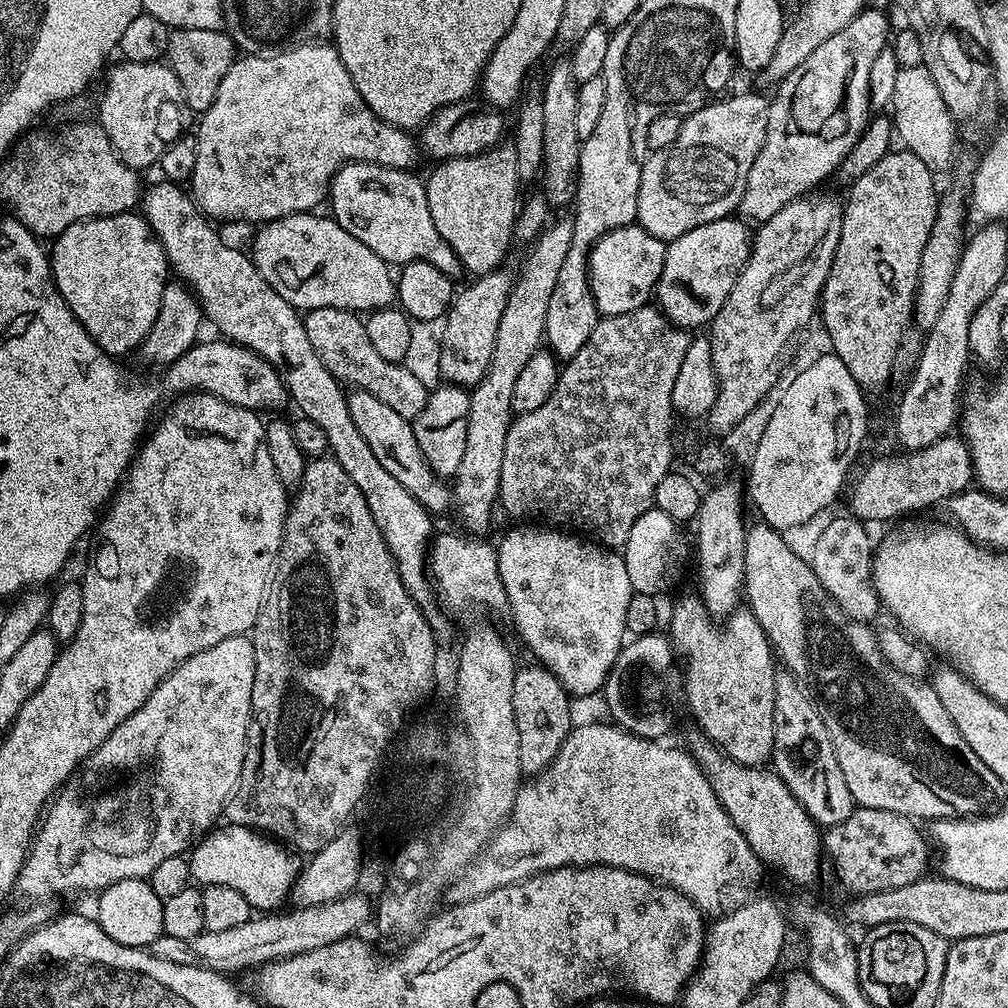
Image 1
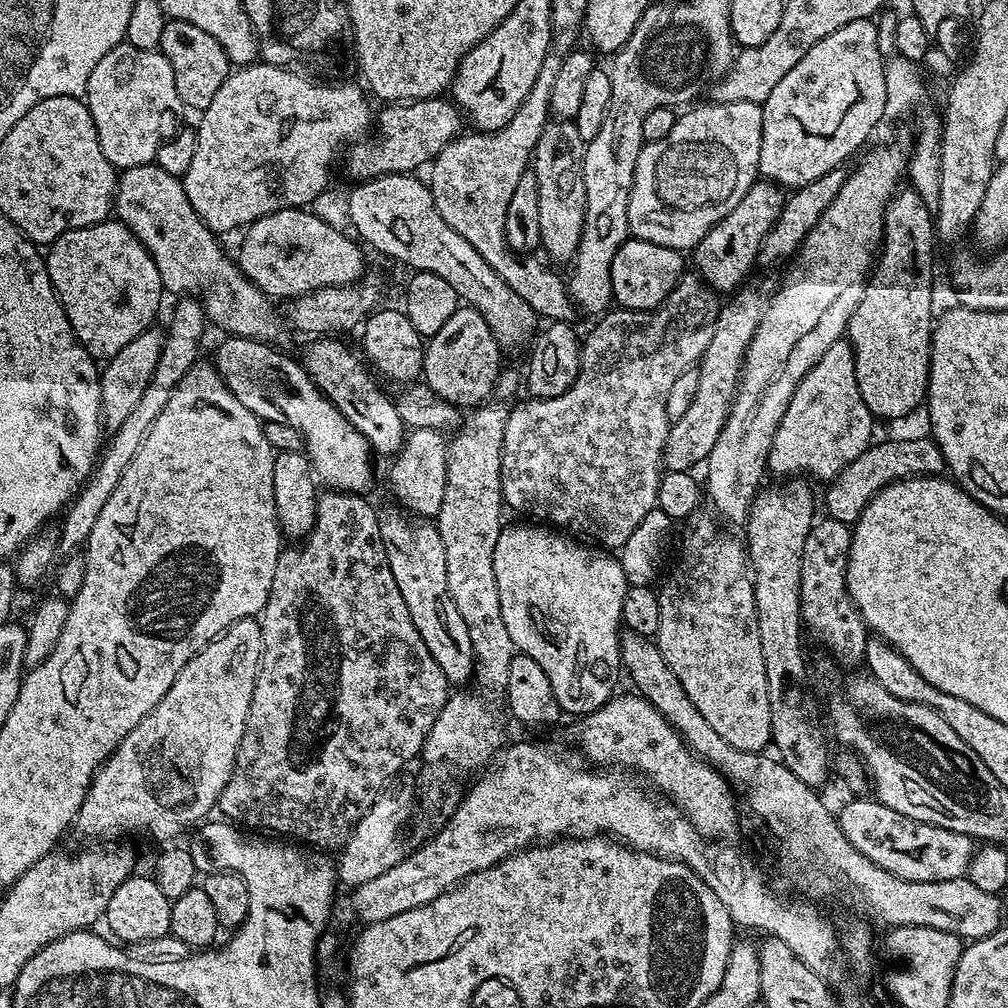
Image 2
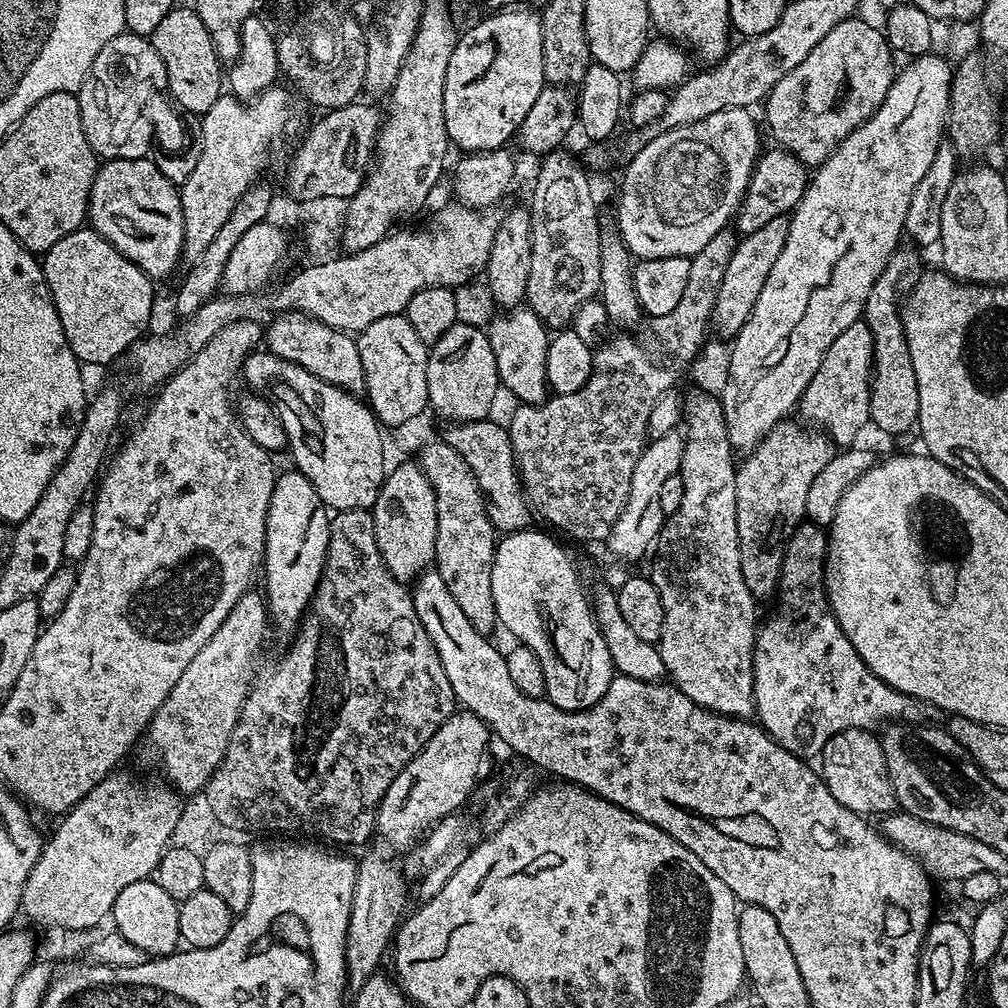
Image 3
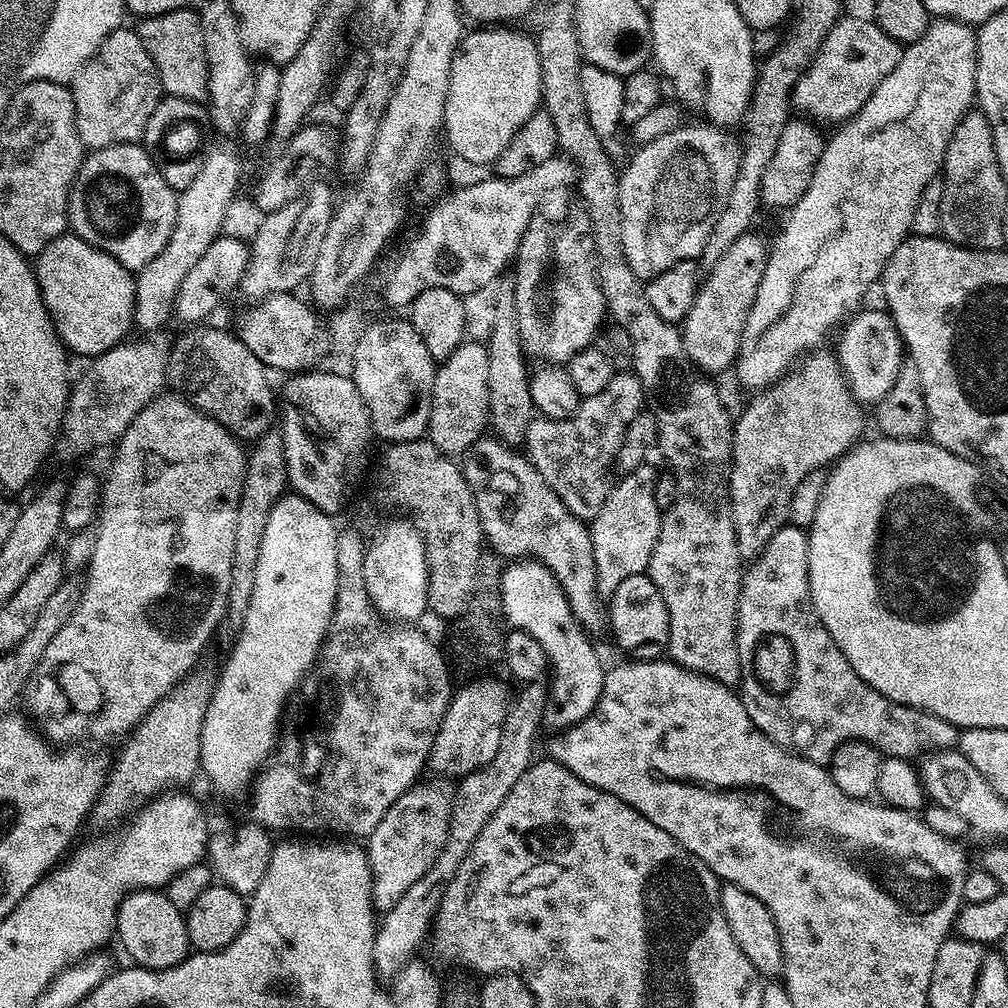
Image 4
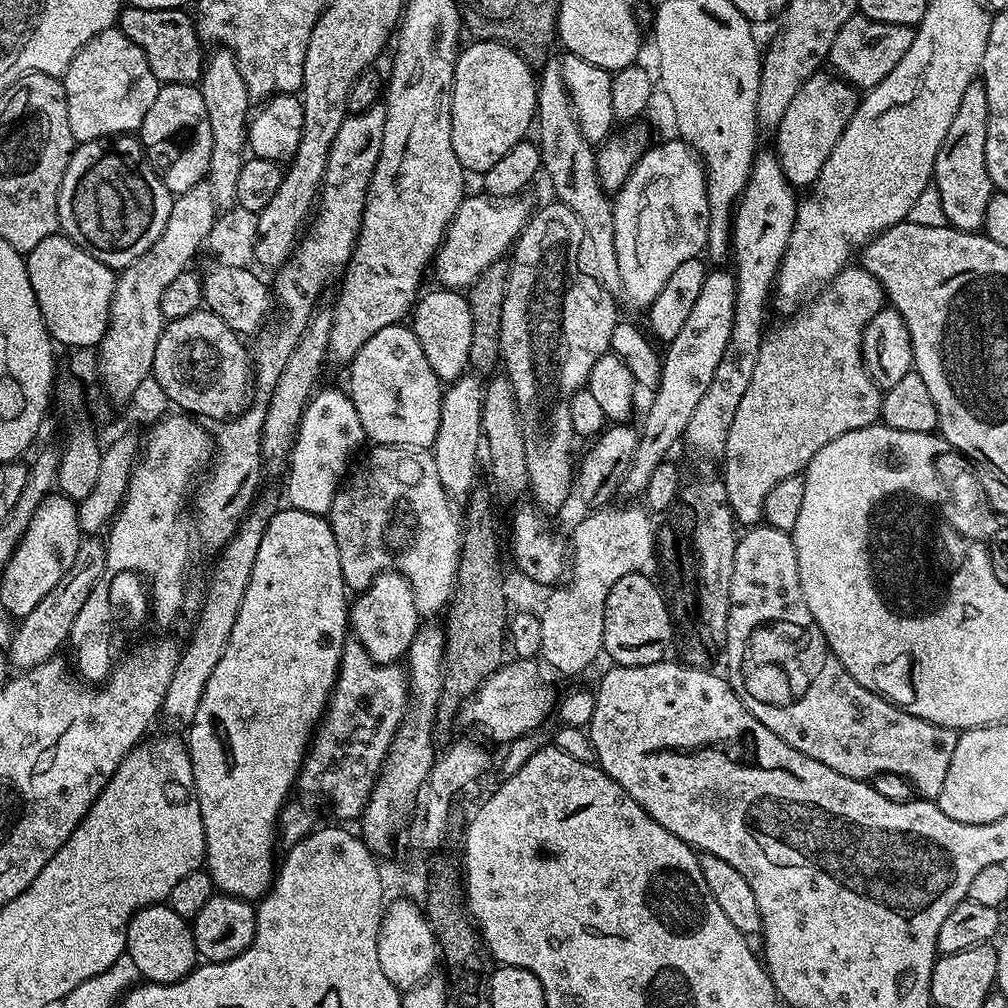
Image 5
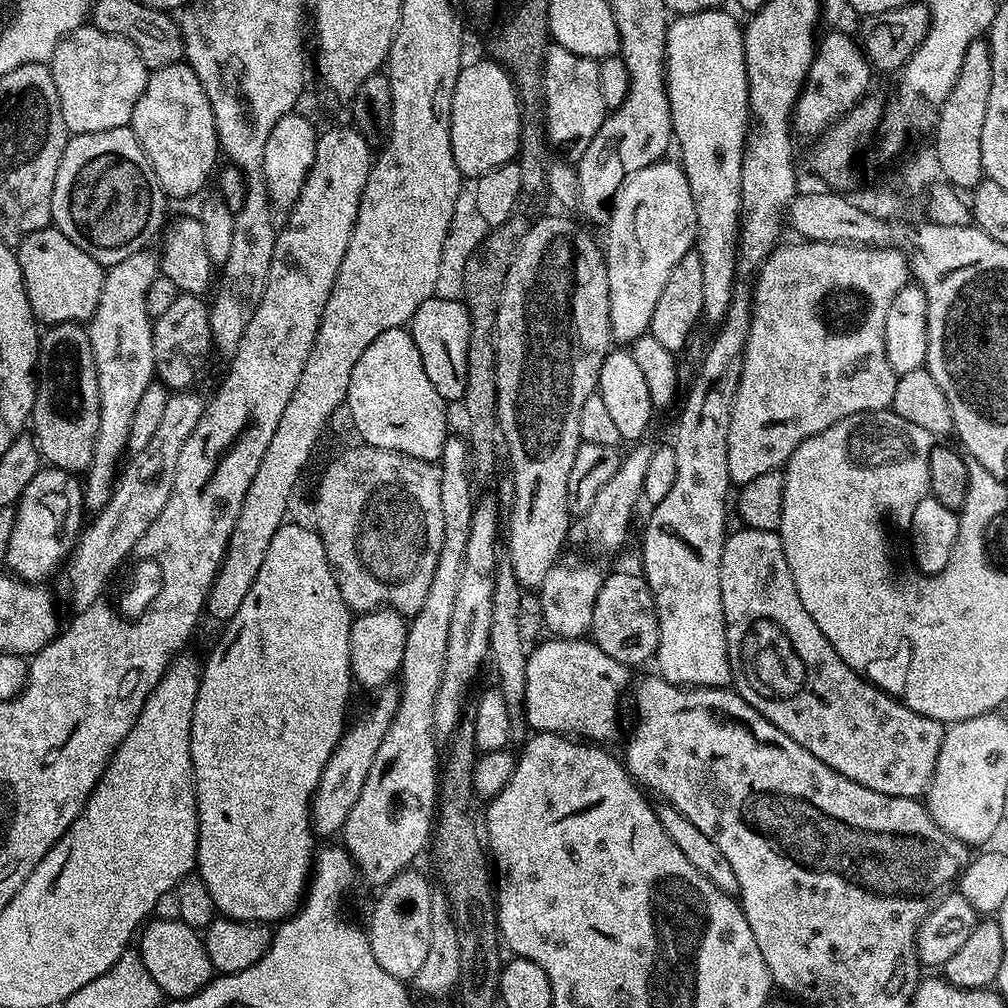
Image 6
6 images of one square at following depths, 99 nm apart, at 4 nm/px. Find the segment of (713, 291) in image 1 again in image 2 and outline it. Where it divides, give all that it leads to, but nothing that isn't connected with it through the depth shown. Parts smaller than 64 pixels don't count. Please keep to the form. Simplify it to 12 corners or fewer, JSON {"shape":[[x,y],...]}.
{"shape":[[757,179],[696,243],[700,279],[739,289],[786,196]]}

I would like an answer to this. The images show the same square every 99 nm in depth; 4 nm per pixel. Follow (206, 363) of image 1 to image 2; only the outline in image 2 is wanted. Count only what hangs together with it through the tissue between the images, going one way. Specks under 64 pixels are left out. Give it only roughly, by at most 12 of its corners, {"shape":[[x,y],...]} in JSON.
{"shape":[[228,336],[214,363],[261,421],[304,437],[329,489],[367,493],[374,453],[299,359]]}

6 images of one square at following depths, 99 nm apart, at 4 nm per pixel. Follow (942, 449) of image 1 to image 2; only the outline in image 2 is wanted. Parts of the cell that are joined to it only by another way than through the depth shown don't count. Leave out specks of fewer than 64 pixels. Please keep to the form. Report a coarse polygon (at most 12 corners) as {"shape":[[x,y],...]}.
{"shape":[[931,438],[873,443],[825,487],[827,519],[855,525],[886,485],[939,476]]}

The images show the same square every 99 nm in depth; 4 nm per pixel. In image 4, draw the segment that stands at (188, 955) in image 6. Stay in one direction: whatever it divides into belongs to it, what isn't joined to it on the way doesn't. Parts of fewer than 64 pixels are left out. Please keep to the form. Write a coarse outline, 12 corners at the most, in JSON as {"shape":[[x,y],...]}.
{"shape":[[160,890],[129,892],[115,935],[133,965],[190,955],[185,913]]}

